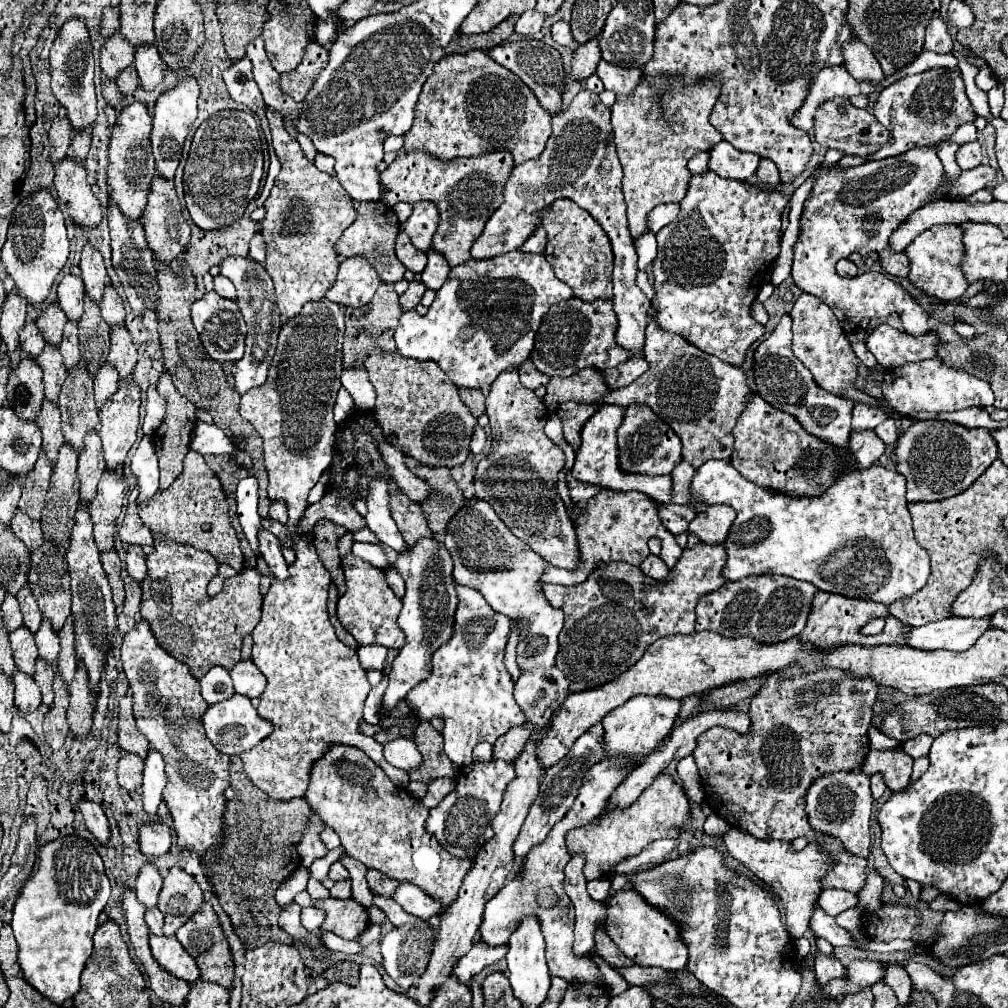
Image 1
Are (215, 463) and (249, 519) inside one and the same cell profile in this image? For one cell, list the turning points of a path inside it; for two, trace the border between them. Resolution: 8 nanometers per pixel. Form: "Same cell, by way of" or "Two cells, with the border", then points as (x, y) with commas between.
Two cells, with the border (238, 517), (236, 511), (235, 496), (237, 484), (243, 478), (246, 478), (248, 475), (250, 475)

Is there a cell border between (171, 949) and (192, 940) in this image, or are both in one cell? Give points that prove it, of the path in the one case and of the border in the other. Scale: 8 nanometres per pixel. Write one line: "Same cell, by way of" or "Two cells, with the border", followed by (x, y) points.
Two cells, with the border (176, 935), (176, 939), (179, 942), (181, 942), (183, 948), (185, 948), (185, 950), (187, 950), (187, 952), (197, 961), (200, 970), (200, 979)

